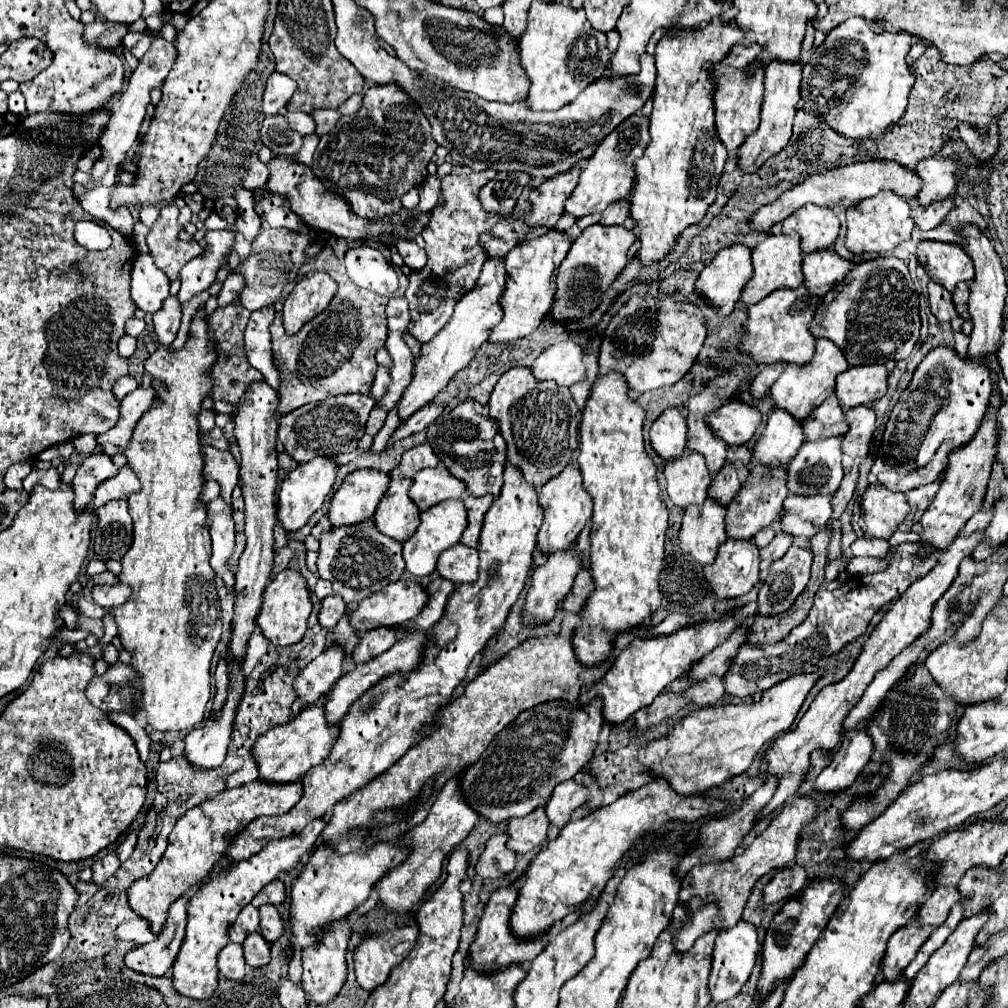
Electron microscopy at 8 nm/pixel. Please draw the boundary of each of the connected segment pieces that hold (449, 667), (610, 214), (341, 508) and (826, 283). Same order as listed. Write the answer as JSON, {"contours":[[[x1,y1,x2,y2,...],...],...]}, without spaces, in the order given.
{"contours":[[[506,463,502,493,494,499,484,517,478,545,478,579,456,587,452,593,446,613,432,627,432,631,436,631,436,643,432,643,432,651,428,651,428,663,424,663,416,675,408,675,408,679,400,679,400,675,382,679,372,687,372,691,368,691,368,695,362,695,360,701,352,703,352,711,348,711,344,723,340,723,340,735,336,737,330,755,302,777,302,799,292,807,292,811,276,817,258,817,248,823,248,827,242,829,228,845,224,853,226,865,252,857,252,853,258,853,268,841,298,835,308,823,322,819,336,803,382,775,404,755,404,751,408,751,408,747,412,747,412,743,416,743,416,731,432,725,438,707,450,701,454,689,464,681,474,655,480,653,488,639,504,625,510,607,524,589,526,579,532,573,532,553,536,549,542,515,544,509,538,503,536,487,524,479,516,465]],[[630,197,608,205,608,209,602,213,600,223,604,223,604,225,622,225,626,219,630,219]],[[360,469,350,473,334,493,328,517,334,527,354,525,374,515,378,503,386,495,390,475,376,469]],[[820,249,804,255,802,271,804,285,820,297,824,297,834,285,842,283,846,273,852,269,852,261,842,259,834,249]]]}

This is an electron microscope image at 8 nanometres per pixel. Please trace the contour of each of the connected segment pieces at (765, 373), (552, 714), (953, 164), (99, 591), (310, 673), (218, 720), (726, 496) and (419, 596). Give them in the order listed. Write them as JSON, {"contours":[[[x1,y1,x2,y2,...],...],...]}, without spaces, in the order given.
{"contours":[[[786,363,764,365,764,369,762,369,762,371,754,377,754,381,752,381,752,387,750,387,752,395,754,395,756,399,758,399,758,397,764,397,764,395,770,391,770,387,774,385,774,381,782,375,784,367,786,367]],[[600,697,584,707,556,699,526,709,492,739,482,759,466,769,462,791,468,803,494,823,508,821,510,817,524,817,536,807,546,805,558,783,572,779,588,765,598,747,602,725]],[[928,157,922,159,914,171,924,179,924,187,918,195,920,205,930,205,932,201,948,199,956,193,960,177,958,177,958,159,950,157]],[[116,581,116,585,94,585,92,587,92,597,102,607,120,607,122,603,128,601,130,595,132,595,130,585,124,585,120,581]],[[334,643,312,663,308,663,294,681,298,697,302,697,304,703,312,703,318,701,322,695,326,695,328,689,332,689,332,685,344,673,342,671,344,657,346,657,344,647]],[[230,663,232,665,232,673,230,673,230,685,228,685,228,699,224,703,224,707,216,713,212,713,212,717,208,717,202,727,194,727,186,739,184,739,184,755,188,757,190,763,196,763,198,767,204,769,212,769,212,767,220,767,220,763,224,761,226,753,228,753,228,745,230,745,230,735,232,735,232,725,238,713,238,705,244,697,244,671,242,671,242,663]],[[726,463,718,473,716,473,716,477,712,479,712,485,710,485,710,489,708,489,708,495,712,497,712,499,716,499,718,503,724,503,724,505,728,505,732,499,734,499,734,495,736,495,736,491,740,489,740,477,738,477,738,471,736,471,736,467,734,467,734,463]],[[400,579,400,581,384,587,384,591,378,591,376,595,370,595,362,603,358,603,354,613,350,615,350,623,358,629,360,635,370,629,378,629,378,627,400,627,400,625,416,619,426,603,428,603,426,587,422,587,410,579]]]}

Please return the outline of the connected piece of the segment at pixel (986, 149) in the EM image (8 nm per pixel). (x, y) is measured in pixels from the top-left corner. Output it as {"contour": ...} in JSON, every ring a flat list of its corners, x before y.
{"contour":[[958,123,958,133,960,133,960,139,968,145,968,149,980,161,986,161,998,149,998,137,996,137,998,129,996,129,996,123,990,125,990,135,988,137,984,137,982,131,978,131,976,127,972,127,970,123]]}

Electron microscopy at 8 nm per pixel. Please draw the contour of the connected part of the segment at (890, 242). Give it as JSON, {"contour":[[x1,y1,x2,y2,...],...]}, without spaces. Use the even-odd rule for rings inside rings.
{"contour":[[880,191,876,197,864,199,858,205,852,205,846,209,846,247,860,255,860,253,876,253,886,255,902,241,910,239,910,233,914,229,914,219,910,217,910,207,904,197,900,197,894,191],[896,239,896,245,894,245]]}

